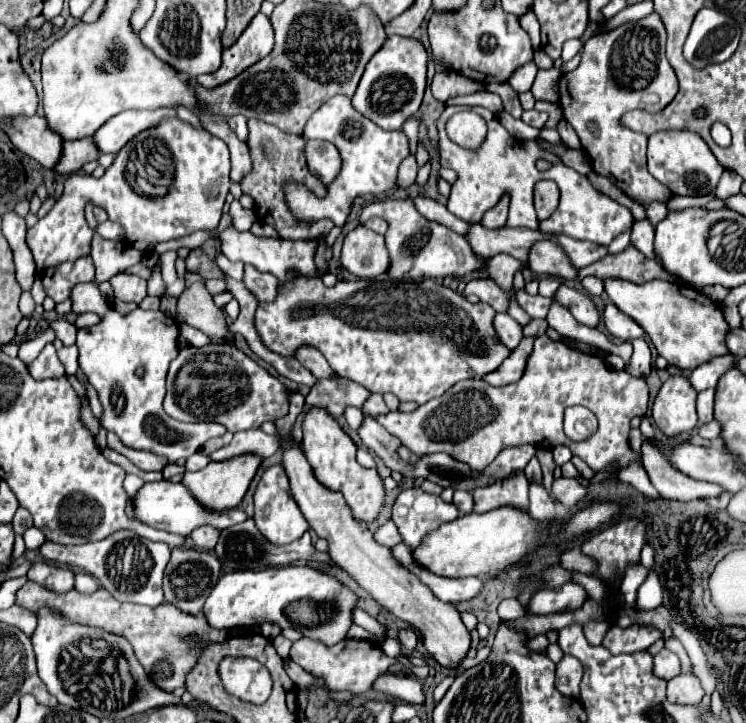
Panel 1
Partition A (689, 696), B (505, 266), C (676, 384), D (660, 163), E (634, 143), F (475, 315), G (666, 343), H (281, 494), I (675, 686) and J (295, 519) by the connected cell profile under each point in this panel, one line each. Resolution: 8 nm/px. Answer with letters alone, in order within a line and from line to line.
A I
B
C
D
E
F
G
H J

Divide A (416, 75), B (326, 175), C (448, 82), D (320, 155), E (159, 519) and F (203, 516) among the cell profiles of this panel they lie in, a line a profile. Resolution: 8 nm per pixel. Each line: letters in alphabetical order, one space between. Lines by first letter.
A
B D
C
E F

